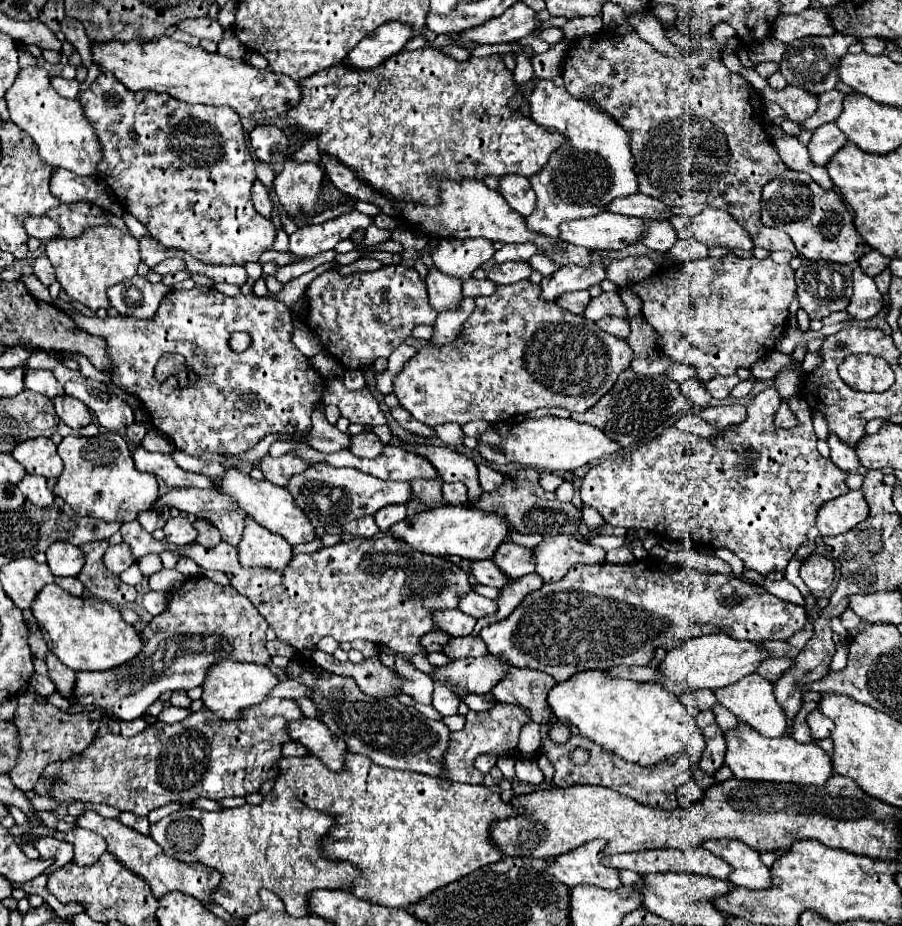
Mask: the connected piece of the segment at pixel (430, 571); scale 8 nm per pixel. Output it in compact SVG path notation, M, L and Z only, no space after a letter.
M137 521L123 523L119 533L137 559L147 553L161 555L163 551L173 551L195 561L203 569L231 573L231 585L259 609L277 637L293 645L297 651L307 647L313 649L325 635L339 643L367 639L379 647L397 651L399 657L395 661L395 671L403 679L403 693L423 705L431 703L433 683L407 659L415 653L425 653L419 639L435 629L431 609L455 609L459 597L473 591L467 575L457 565L441 557L415 551L403 539L395 539L391 535L373 539L357 537L333 547L323 547L311 555L299 553L293 555L291 563L283 571L271 571L241 567L237 547L229 543L219 543L215 547L187 543L185 547L179 547L167 543L167 539L153 539L153 535L143 531Z

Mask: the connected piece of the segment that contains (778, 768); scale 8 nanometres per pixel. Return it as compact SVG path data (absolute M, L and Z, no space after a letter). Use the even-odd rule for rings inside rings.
M737 723L735 729L723 733L727 743L725 763L733 771L735 779L761 779L761 781L787 781L787 783L803 783L803 785L823 785L831 775L831 757L815 743L797 743L791 737L769 739L759 735L747 723Z

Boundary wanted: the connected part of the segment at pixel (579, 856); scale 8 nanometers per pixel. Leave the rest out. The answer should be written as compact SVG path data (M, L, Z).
M595 839L591 843L581 845L579 849L569 851L567 855L559 855L559 857L549 861L547 873L553 875L555 879L559 879L559 883L565 883L567 887L575 887L575 885L583 885L585 883L585 885L593 885L593 887L599 887L599 889L619 889L621 887L619 871L613 869L613 867L605 867L601 863L603 847L605 847L605 841L603 839Z

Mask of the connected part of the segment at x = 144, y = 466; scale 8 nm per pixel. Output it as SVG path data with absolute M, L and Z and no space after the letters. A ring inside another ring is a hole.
M141 445L133 449L133 461L139 471L145 471L145 473L151 473L151 475L163 479L173 489L179 489L179 487L211 489L213 487L211 479L207 479L205 475L183 471L181 467L177 467L175 461L171 459L171 455L151 453L151 451L145 451Z

